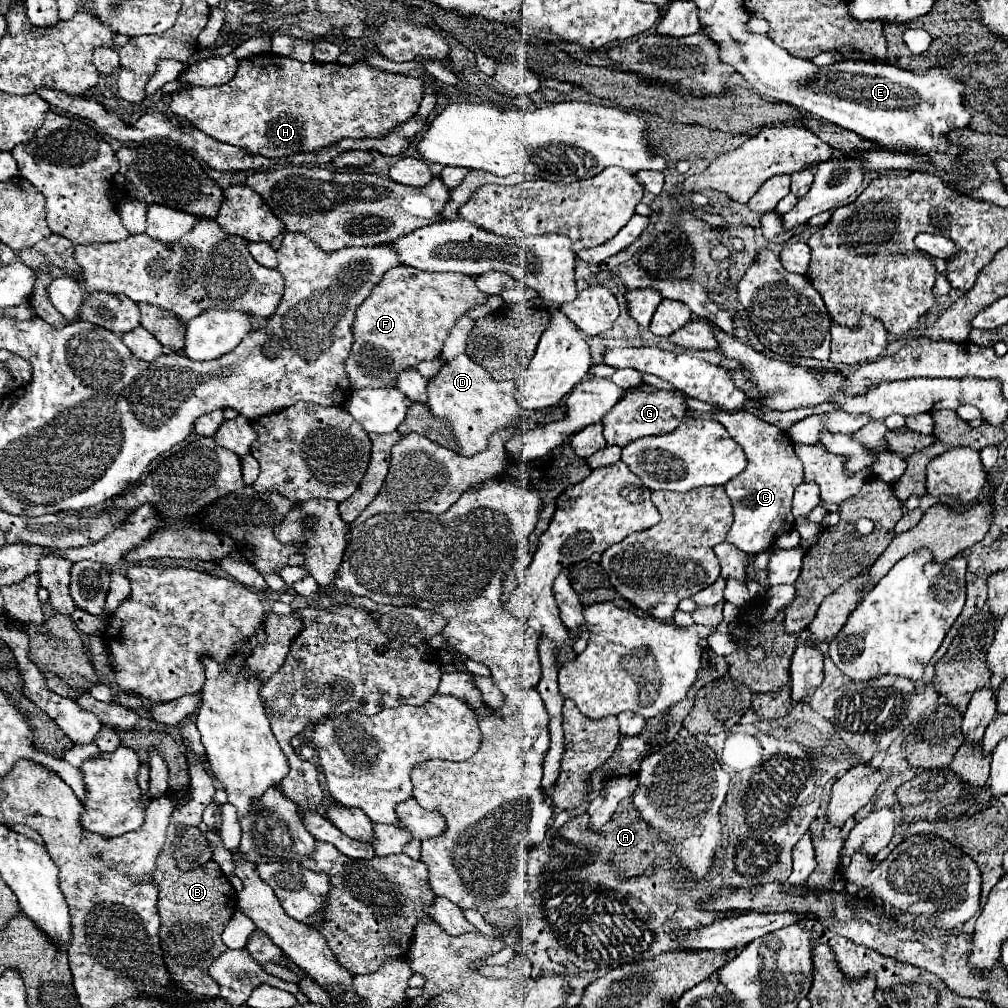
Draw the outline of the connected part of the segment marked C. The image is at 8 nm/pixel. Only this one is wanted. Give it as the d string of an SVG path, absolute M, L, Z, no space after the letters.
M692 413L694 417L710 417L726 427L730 437L744 449L748 465L746 469L726 483L726 493L734 505L734 523L728 531L726 541L746 551L748 555L762 553L772 547L772 543L782 535L792 531L792 495L794 489L804 481L802 463L794 453L790 437L778 427L762 421L754 413Z

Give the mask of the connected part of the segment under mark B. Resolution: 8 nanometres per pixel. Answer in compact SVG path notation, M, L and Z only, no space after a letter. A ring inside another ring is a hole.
M164 845L164 851L156 863L154 877L160 885L160 943L172 979L176 979L178 987L190 993L190 997L218 997L218 983L210 977L208 967L228 949L222 943L220 935L236 911L234 887L230 885L228 877L220 873L220 868L214 861L208 861L190 871L178 869L178 861L174 859L170 845Z

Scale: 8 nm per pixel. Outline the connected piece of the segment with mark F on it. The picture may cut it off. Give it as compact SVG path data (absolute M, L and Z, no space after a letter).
M406 265L386 271L372 295L356 309L354 343L346 359L350 387L354 391L366 387L386 389L396 385L396 377L404 369L440 357L456 319L486 299L486 293L478 293L474 279L462 273L426 273Z

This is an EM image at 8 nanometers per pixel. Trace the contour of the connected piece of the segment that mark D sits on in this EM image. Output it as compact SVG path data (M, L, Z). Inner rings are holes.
M458 355L456 359L444 363L440 373L428 381L428 407L430 413L438 419L446 419L446 425L452 431L452 439L456 443L458 455L476 455L488 447L490 435L516 425L520 419L524 423L532 423L536 427L546 425L544 417L548 417L554 409L542 409L542 413L526 413L514 393L514 381L494 381L490 373L476 365L468 355Z

